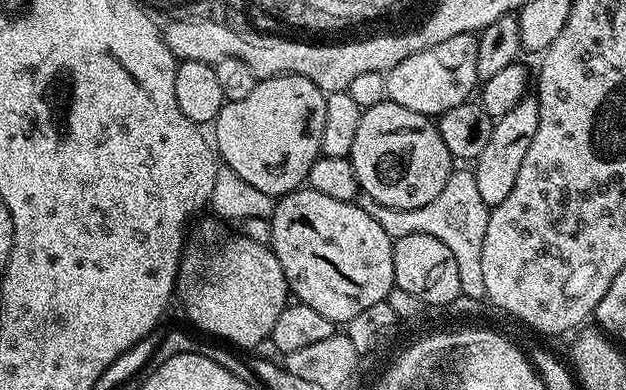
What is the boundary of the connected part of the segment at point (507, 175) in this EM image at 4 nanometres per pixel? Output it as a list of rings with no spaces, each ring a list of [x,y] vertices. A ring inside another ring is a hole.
[[[525,97],[509,113],[505,113],[499,119],[495,120],[495,129],[493,137],[489,139],[489,145],[485,147],[485,153],[474,164],[475,180],[477,181],[477,193],[481,193],[481,201],[487,203],[488,208],[494,209],[501,205],[509,193],[513,193],[513,185],[517,181],[517,173],[521,169],[521,161],[525,161],[525,153],[529,153],[529,145],[537,133],[539,124],[539,100],[535,97]]]

